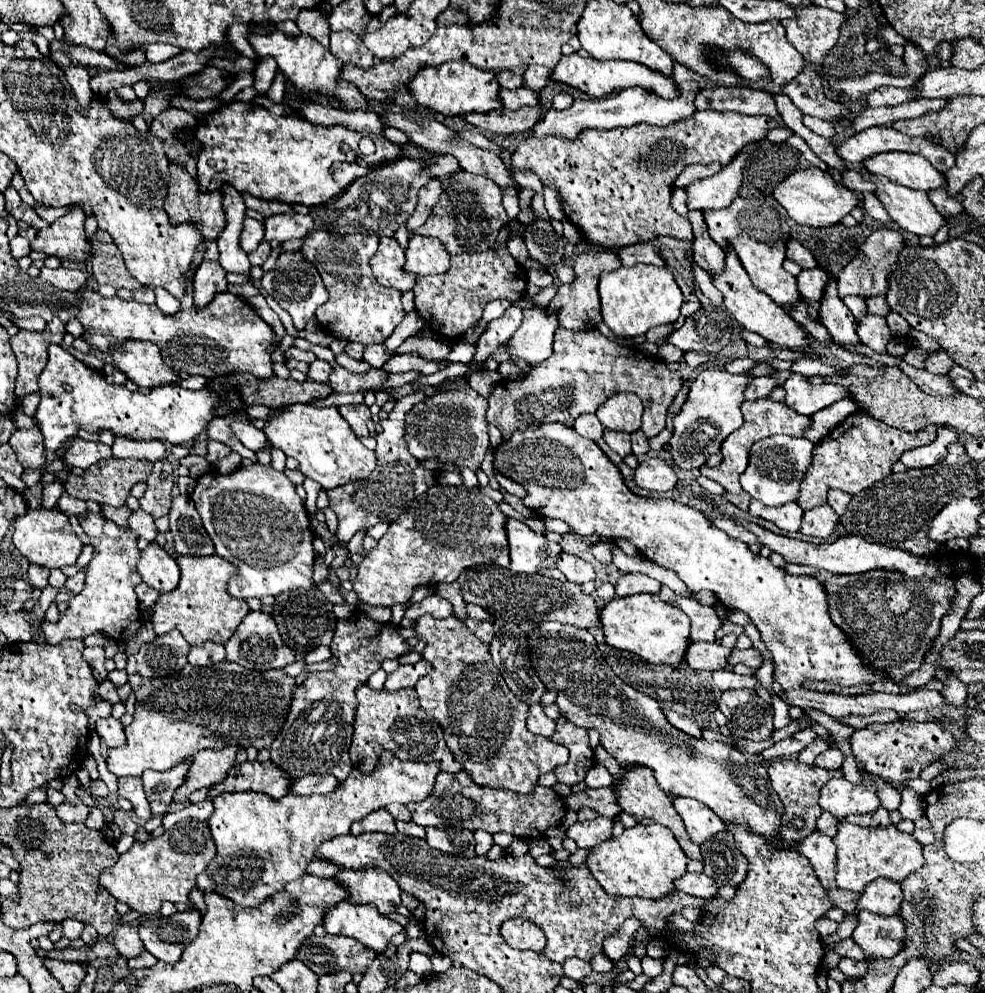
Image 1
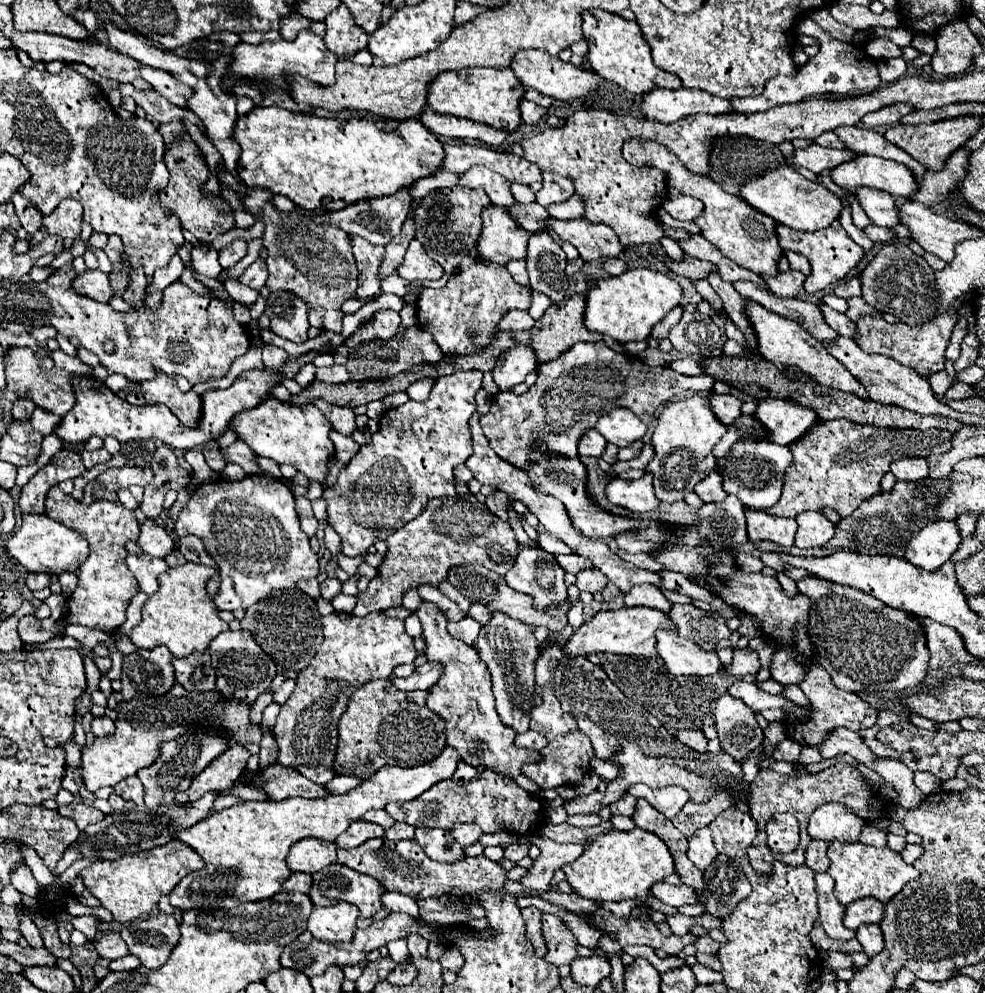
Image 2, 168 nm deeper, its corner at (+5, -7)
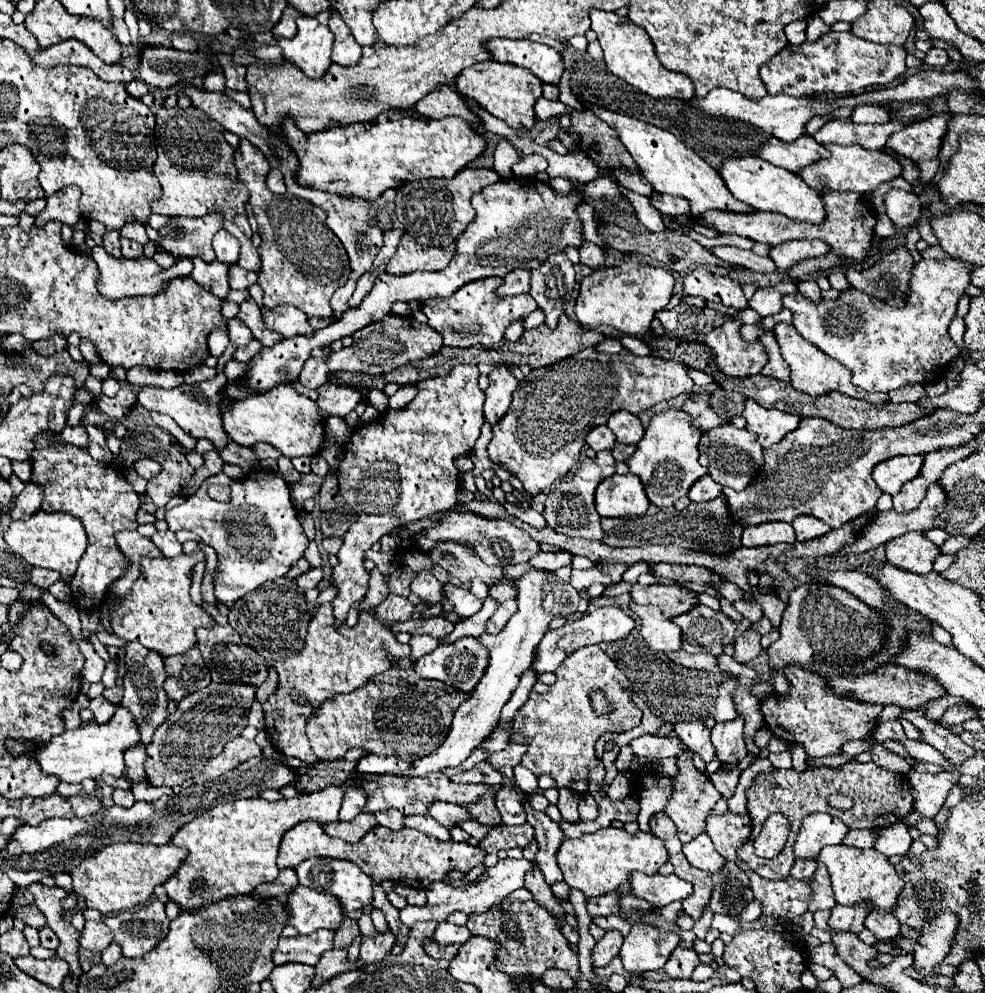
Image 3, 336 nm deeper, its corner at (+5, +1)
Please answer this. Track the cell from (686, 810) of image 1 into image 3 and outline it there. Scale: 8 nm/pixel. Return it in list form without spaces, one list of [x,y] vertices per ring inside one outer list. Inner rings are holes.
[[[703,832],[697,838],[693,838],[691,842],[683,844],[683,854],[687,858],[687,862],[707,874],[715,874],[723,868],[725,860],[723,856],[719,856],[719,852],[715,852],[715,846],[711,844],[711,838]]]

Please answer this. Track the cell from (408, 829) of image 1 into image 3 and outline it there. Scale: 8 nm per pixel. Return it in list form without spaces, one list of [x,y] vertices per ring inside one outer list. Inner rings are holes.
[[[383,810],[383,812],[375,812],[375,820],[377,824],[391,828],[391,830],[401,830],[403,828],[403,814],[399,810]]]

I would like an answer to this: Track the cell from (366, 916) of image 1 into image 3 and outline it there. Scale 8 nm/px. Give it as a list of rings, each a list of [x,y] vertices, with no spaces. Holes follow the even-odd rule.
[[[295,886],[289,894],[287,894],[287,900],[285,900],[285,906],[287,906],[287,924],[293,926],[299,934],[311,934],[319,928],[327,928],[327,930],[335,930],[341,926],[341,920],[343,920],[343,914],[341,914],[341,904],[335,896],[327,894],[327,892],[317,892],[317,890],[311,890],[307,886]]]

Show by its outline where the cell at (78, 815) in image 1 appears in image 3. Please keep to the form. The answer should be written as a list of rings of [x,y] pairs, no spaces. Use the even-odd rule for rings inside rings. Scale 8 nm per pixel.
[[[91,794],[71,796],[69,804],[73,806],[73,810],[75,810],[77,816],[89,816],[89,814],[101,810],[101,800],[97,796],[91,796]]]

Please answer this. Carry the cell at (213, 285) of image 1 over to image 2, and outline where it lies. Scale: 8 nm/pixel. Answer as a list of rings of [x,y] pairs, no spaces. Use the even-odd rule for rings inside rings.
[[[207,244],[193,246],[191,258],[193,258],[195,272],[201,274],[201,276],[213,278],[213,276],[219,276],[223,272],[223,268],[221,268],[221,264],[217,260],[217,250],[211,250]]]

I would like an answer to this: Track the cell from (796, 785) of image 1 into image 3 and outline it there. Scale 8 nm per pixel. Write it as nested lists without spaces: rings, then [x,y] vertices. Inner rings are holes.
[[[849,762],[849,764],[843,764],[839,766],[837,770],[835,768],[829,768],[829,766],[811,766],[809,770],[805,772],[797,772],[797,770],[771,770],[771,772],[761,772],[755,776],[753,784],[747,788],[747,814],[751,818],[751,836],[747,838],[747,842],[737,850],[737,856],[741,860],[745,860],[761,878],[767,878],[767,880],[785,880],[789,876],[789,870],[791,870],[791,846],[797,838],[797,832],[799,832],[799,826],[803,822],[803,818],[807,814],[813,814],[813,812],[827,812],[831,816],[837,816],[841,818],[847,828],[887,828],[887,826],[893,826],[897,822],[901,822],[907,812],[913,810],[913,802],[915,802],[915,796],[913,796],[913,786],[909,784],[909,778],[905,774],[897,774],[897,772],[889,772],[885,768],[879,768],[877,764],[873,762]],[[833,792],[839,792],[839,794],[845,794],[849,798],[853,798],[855,806],[851,810],[835,810],[827,804],[827,798],[833,794]],[[773,812],[779,812],[783,816],[789,818],[791,826],[789,826],[789,840],[783,848],[783,852],[777,856],[777,858],[771,858],[771,860],[765,860],[765,858],[759,858],[755,852],[753,852],[753,840],[759,836],[759,832],[762,830],[763,822],[769,818],[769,814]]]

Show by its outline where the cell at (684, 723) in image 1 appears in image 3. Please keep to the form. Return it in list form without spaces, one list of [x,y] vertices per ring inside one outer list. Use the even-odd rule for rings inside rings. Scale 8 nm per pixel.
[[[701,720],[677,722],[677,724],[675,724],[675,734],[679,736],[679,740],[681,740],[691,752],[697,752],[697,754],[703,758],[705,764],[715,758],[713,744],[711,744],[711,730],[709,730]]]

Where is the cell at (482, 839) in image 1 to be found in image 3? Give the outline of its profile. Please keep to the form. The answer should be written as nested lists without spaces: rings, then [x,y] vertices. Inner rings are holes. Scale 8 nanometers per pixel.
[[[435,800],[431,806],[429,806],[429,814],[439,820],[443,826],[451,828],[451,826],[457,826],[457,822],[461,820],[469,820],[469,812],[459,806],[459,804],[449,804],[449,802],[439,802]]]

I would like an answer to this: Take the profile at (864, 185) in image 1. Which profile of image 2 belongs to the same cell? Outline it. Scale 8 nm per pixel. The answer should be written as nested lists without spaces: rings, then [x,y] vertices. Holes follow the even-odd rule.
[[[857,188],[855,198],[859,200],[861,208],[869,216],[871,224],[875,226],[895,226],[899,224],[895,212],[895,198],[887,192],[879,192],[875,188]]]

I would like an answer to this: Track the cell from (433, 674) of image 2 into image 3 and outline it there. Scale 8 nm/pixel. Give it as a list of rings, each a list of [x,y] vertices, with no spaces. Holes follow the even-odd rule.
[[[473,636],[459,638],[453,644],[441,644],[437,650],[421,656],[414,664],[415,672],[422,678],[441,680],[461,692],[471,692],[475,684],[483,678],[483,672],[487,670],[487,648],[477,642]]]

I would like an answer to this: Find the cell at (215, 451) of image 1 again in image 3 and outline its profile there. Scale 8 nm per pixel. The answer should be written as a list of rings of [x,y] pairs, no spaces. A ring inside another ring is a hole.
[[[257,444],[257,446],[253,446],[253,450],[257,452],[257,458],[259,460],[261,458],[279,458],[281,456],[281,452],[277,448],[269,446],[269,444]]]

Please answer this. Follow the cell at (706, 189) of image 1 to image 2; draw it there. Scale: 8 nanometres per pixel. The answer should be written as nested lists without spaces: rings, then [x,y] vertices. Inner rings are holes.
[[[679,196],[679,198],[669,198],[663,202],[663,208],[677,220],[685,220],[685,222],[693,222],[699,212],[703,210],[703,202],[695,200],[691,196]]]

